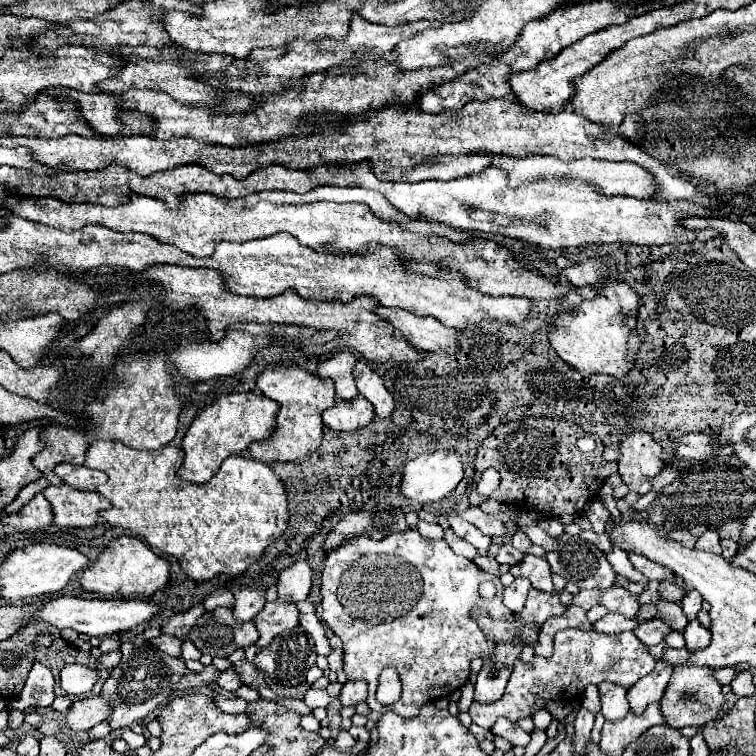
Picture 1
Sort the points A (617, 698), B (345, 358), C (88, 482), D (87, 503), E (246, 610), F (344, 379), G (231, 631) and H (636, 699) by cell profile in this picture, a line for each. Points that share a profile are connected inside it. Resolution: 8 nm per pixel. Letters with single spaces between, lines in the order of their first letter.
A
B F
C
D
E
G
H

